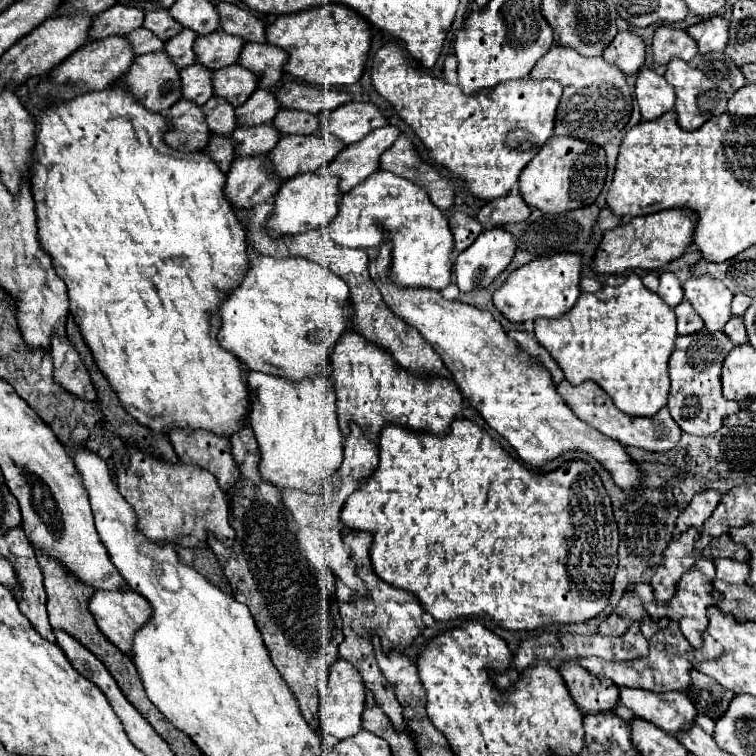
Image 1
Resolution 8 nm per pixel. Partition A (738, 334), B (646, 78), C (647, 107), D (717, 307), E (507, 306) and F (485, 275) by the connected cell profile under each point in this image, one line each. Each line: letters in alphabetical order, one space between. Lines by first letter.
A
B C
D
E
F

